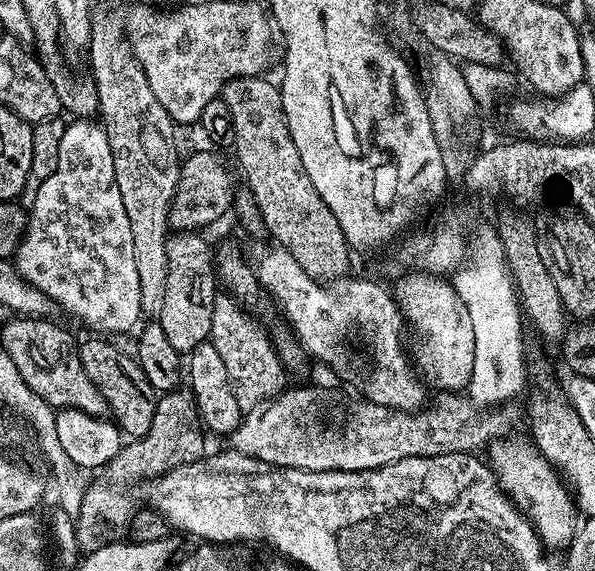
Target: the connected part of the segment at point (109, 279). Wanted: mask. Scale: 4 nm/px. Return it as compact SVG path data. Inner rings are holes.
M76 118L71 122L65 123L62 143L58 146L58 170L38 186L38 198L34 198L34 206L28 212L28 225L14 257L16 273L30 286L42 290L59 311L61 308L74 319L89 324L96 331L93 333L128 332L141 323L142 290L138 284L138 265L134 263L130 218L126 218L126 206L122 206L122 194L118 194L114 178L110 142L95 119Z

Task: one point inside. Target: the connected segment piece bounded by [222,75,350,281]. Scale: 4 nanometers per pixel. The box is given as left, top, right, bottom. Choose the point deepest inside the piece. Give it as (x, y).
(302, 224)

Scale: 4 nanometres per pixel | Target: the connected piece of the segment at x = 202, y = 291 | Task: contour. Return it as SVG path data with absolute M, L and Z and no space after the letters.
M172 232L166 242L168 269L166 270L166 294L162 298L162 310L158 314L163 333L174 350L190 354L208 340L210 321L214 318L214 298L218 295L218 277L214 263L214 251L203 240L200 232Z

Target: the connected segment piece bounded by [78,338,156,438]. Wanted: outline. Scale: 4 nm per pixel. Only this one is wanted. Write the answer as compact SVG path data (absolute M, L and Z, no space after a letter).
M92 338L79 345L78 351L82 370L98 386L102 398L106 398L111 419L118 425L121 433L128 438L139 438L145 436L154 422L156 413L156 400L150 382L146 374L141 370L137 361L127 356L120 348L115 348L108 338Z

